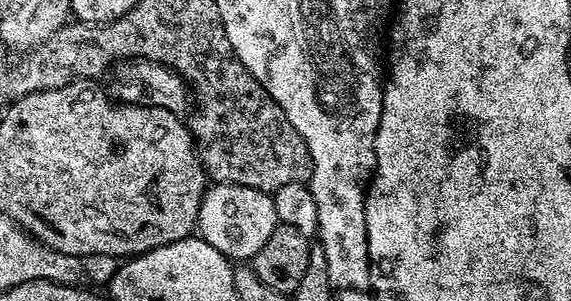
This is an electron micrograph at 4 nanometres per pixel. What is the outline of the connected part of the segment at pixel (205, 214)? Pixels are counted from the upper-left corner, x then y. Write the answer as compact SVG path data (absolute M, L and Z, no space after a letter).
M214 183L206 187L205 197L199 210L197 228L200 239L215 246L217 252L233 262L252 261L254 254L263 247L263 242L271 238L279 221L275 214L275 202L272 195L251 186Z

